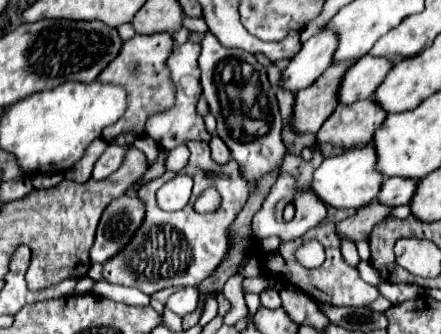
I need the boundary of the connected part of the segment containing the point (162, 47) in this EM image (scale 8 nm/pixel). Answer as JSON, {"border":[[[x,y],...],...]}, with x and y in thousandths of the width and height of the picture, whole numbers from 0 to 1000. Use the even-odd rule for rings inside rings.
{"border":[[[381,96],[340,102],[340,108],[308,102],[299,120],[281,126],[281,156],[272,156],[272,168],[254,192],[245,192],[245,204],[222,228],[222,240],[272,251],[290,275],[290,335],[254,383],[240,383],[231,395],[236,419],[249,425],[281,395],[304,395],[308,407],[322,407],[331,359],[340,347],[395,317],[399,257],[395,257],[395,246],[385,234],[385,210],[376,198],[376,180],[390,162],[390,150],[395,150],[395,114]]]}

